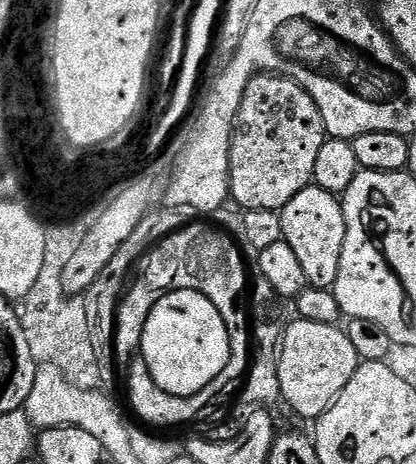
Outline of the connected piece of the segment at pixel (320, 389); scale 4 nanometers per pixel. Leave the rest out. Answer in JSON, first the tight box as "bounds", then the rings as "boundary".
{"bounds":[278,318,359,421],"boundary":[[[295,318],[282,332],[282,345],[278,352],[278,372],[282,399],[302,419],[316,421],[336,397],[352,381],[359,365],[358,354],[352,341],[341,326],[320,325],[316,321]]]}

